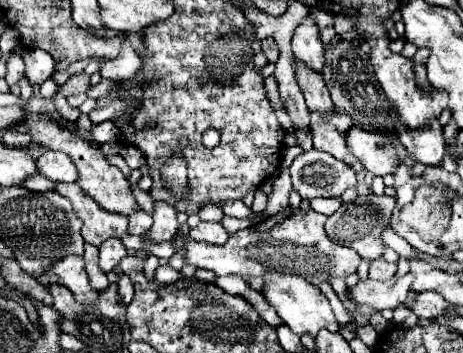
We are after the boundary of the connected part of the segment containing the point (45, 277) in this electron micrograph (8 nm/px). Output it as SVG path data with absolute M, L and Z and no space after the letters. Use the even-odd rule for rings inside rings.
M68 254L60 262L52 264L52 270L46 270L38 276L34 276L40 284L60 284L66 286L78 302L92 302L96 300L98 292L92 290L86 270L84 270L84 260L82 256Z

